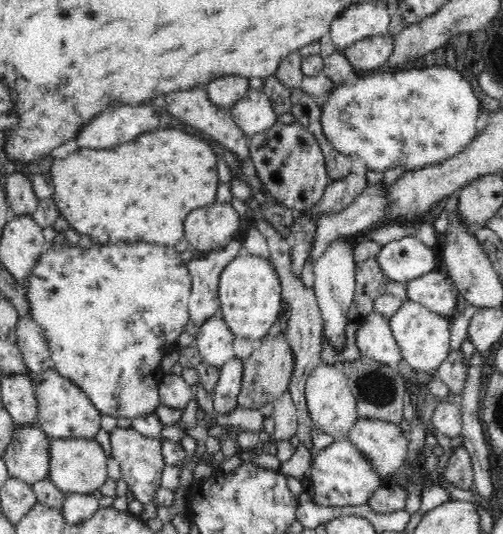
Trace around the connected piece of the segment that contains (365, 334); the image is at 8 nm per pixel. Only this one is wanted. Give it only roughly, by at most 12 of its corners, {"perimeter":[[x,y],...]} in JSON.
{"perimeter":[[375,311],[361,323],[361,355],[396,366],[403,358],[389,318]]}

